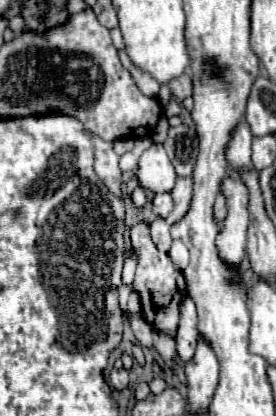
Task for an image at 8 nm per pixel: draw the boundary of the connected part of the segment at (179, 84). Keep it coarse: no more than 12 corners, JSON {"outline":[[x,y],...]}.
{"outline":[[181,74],[169,82],[179,102],[193,94],[193,78]]}

